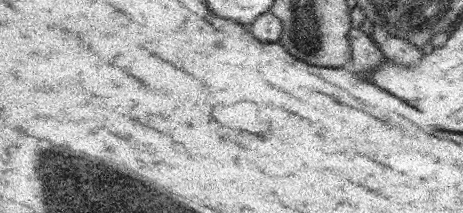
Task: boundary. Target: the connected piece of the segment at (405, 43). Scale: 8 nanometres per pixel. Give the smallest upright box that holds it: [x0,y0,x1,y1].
[373,25,423,65]

